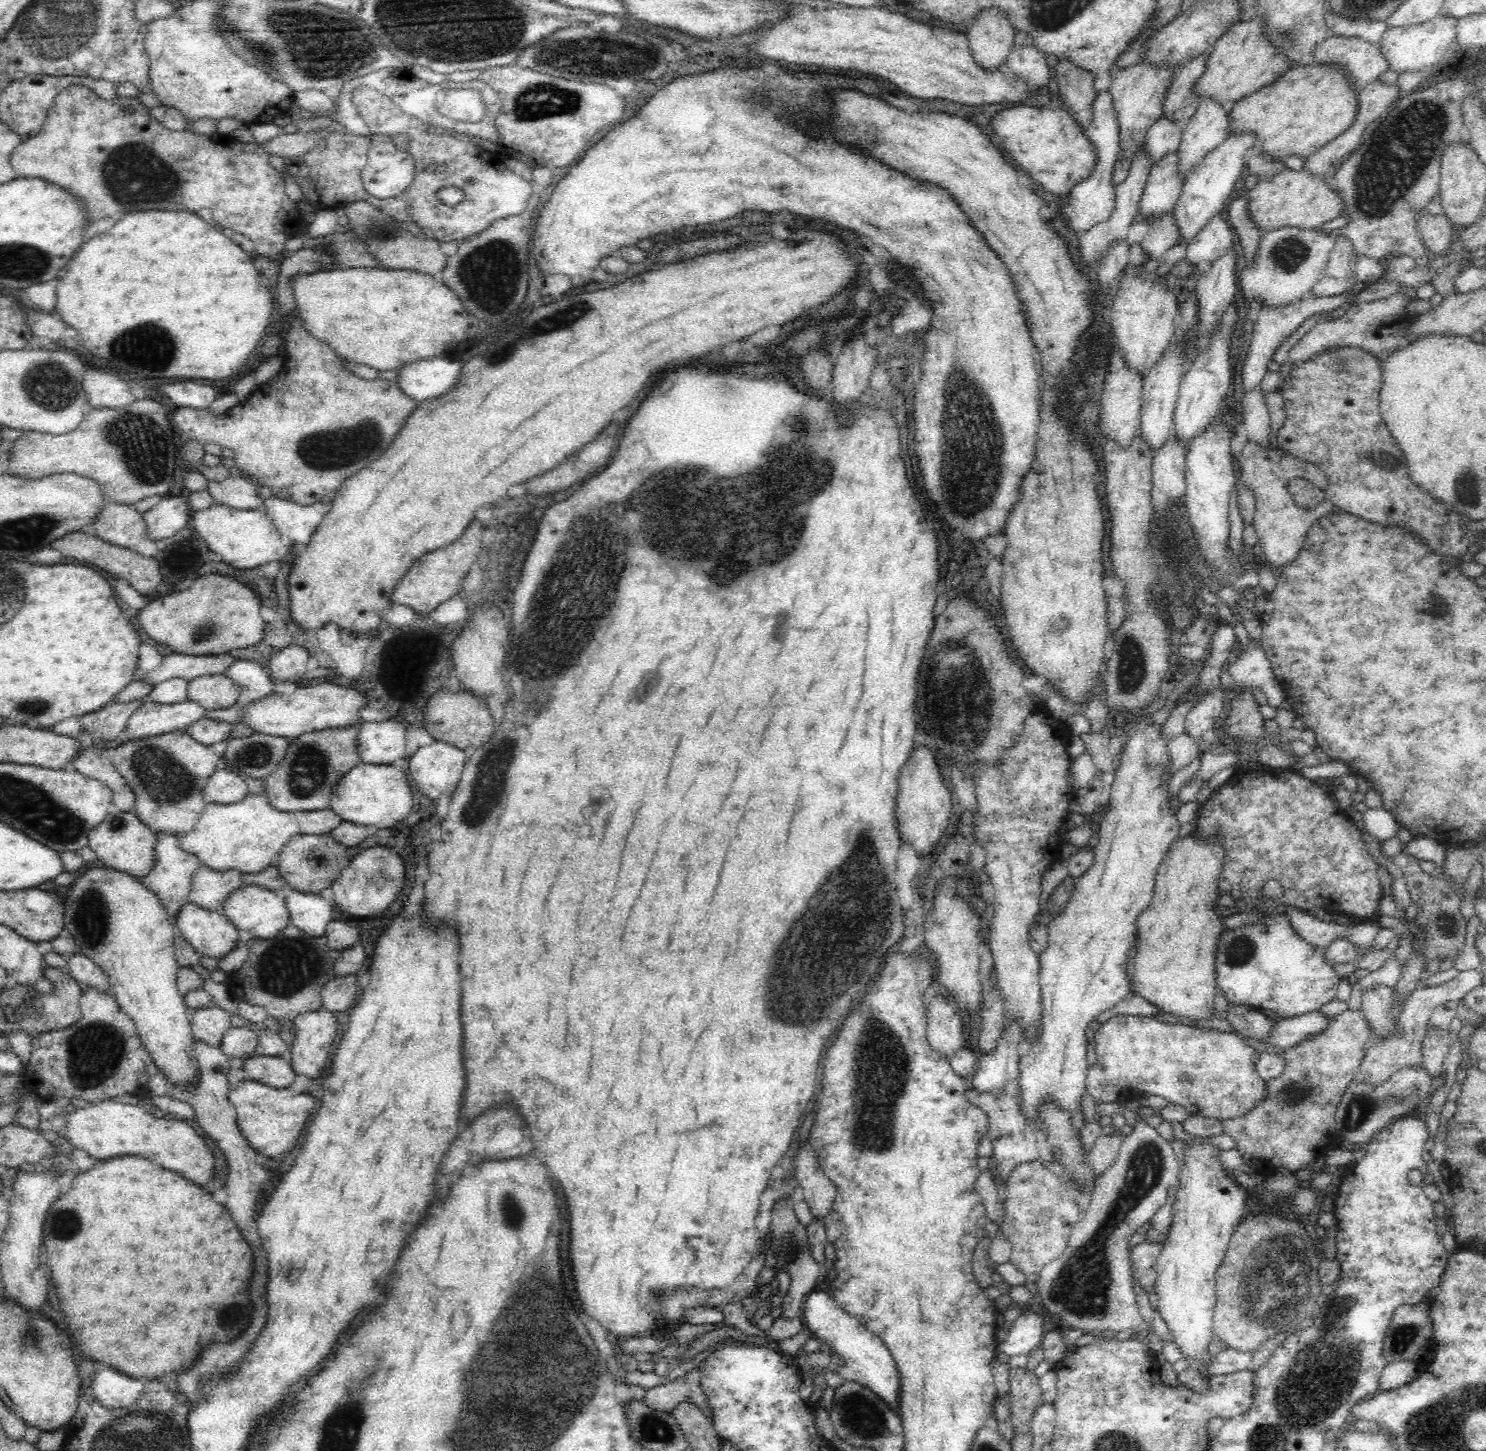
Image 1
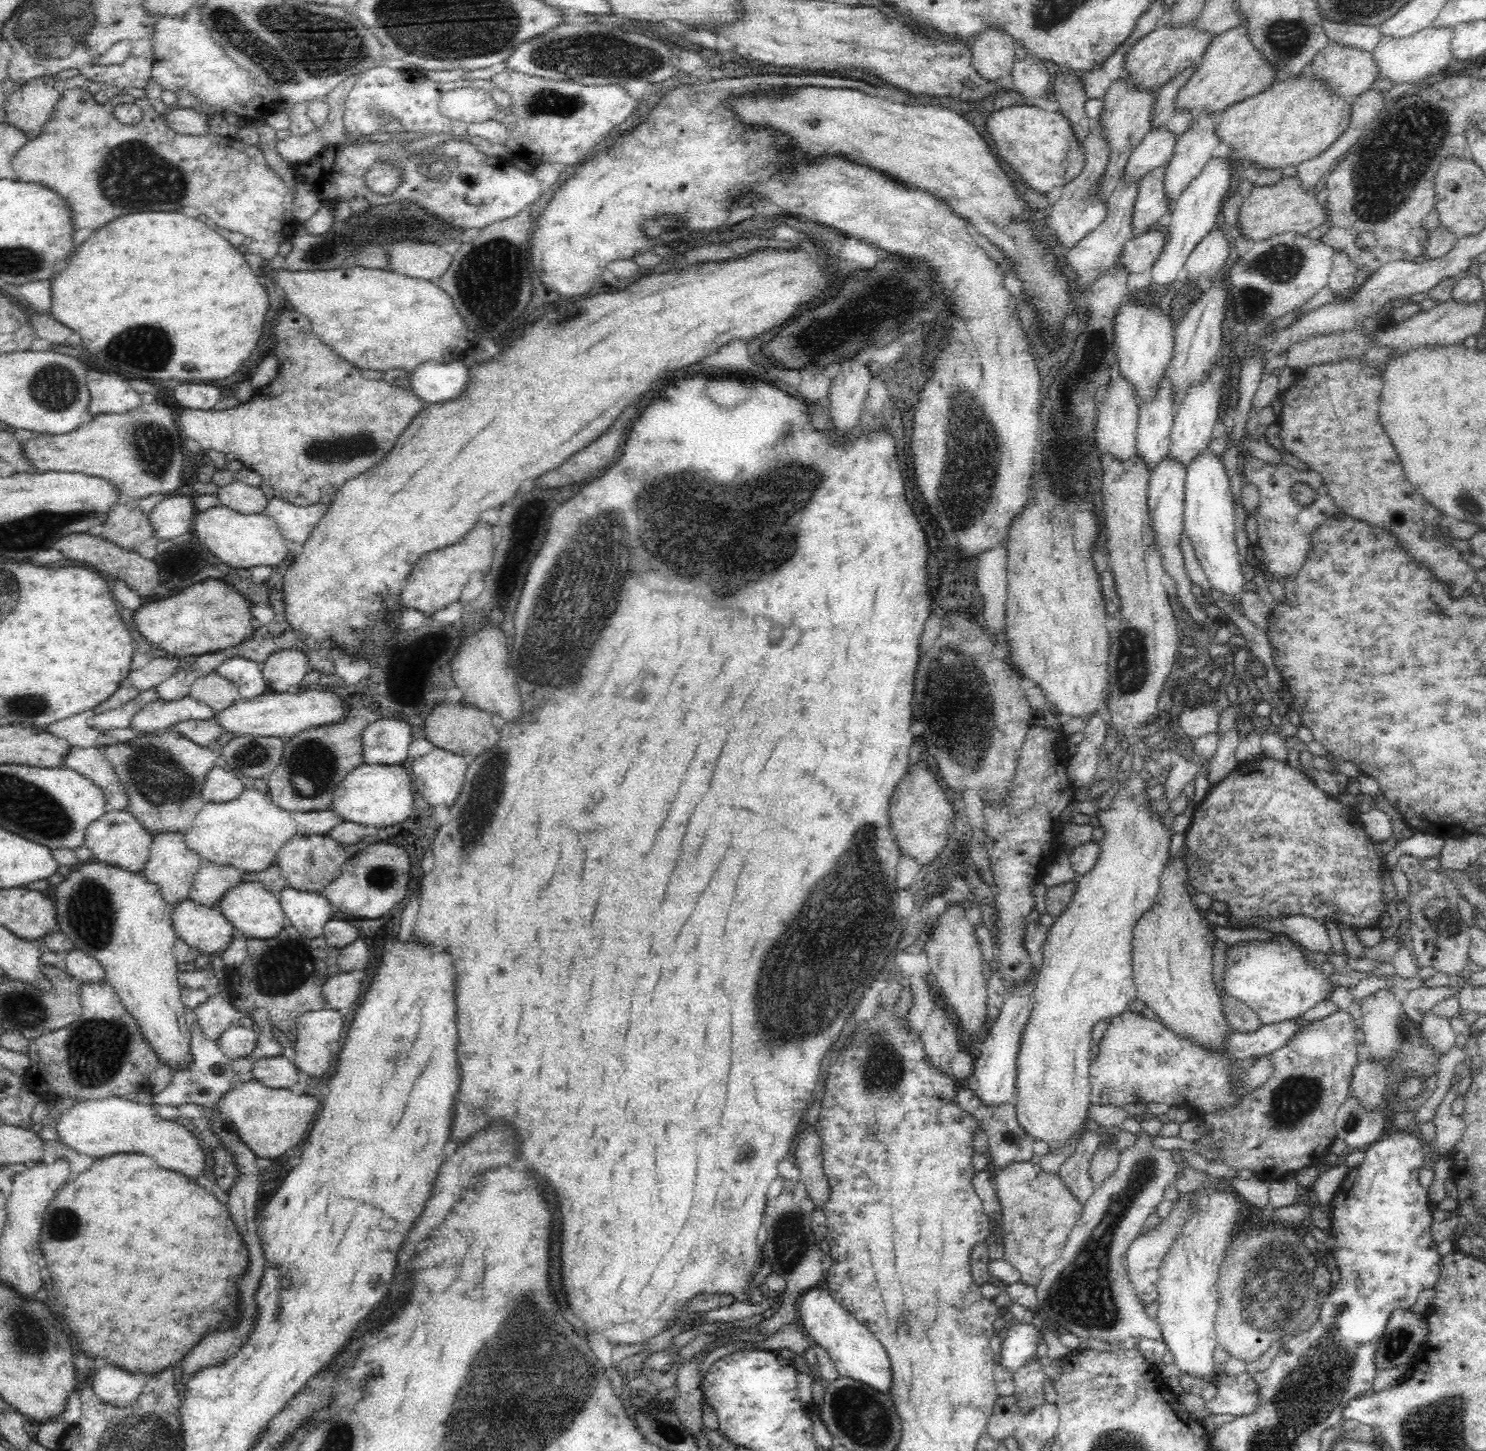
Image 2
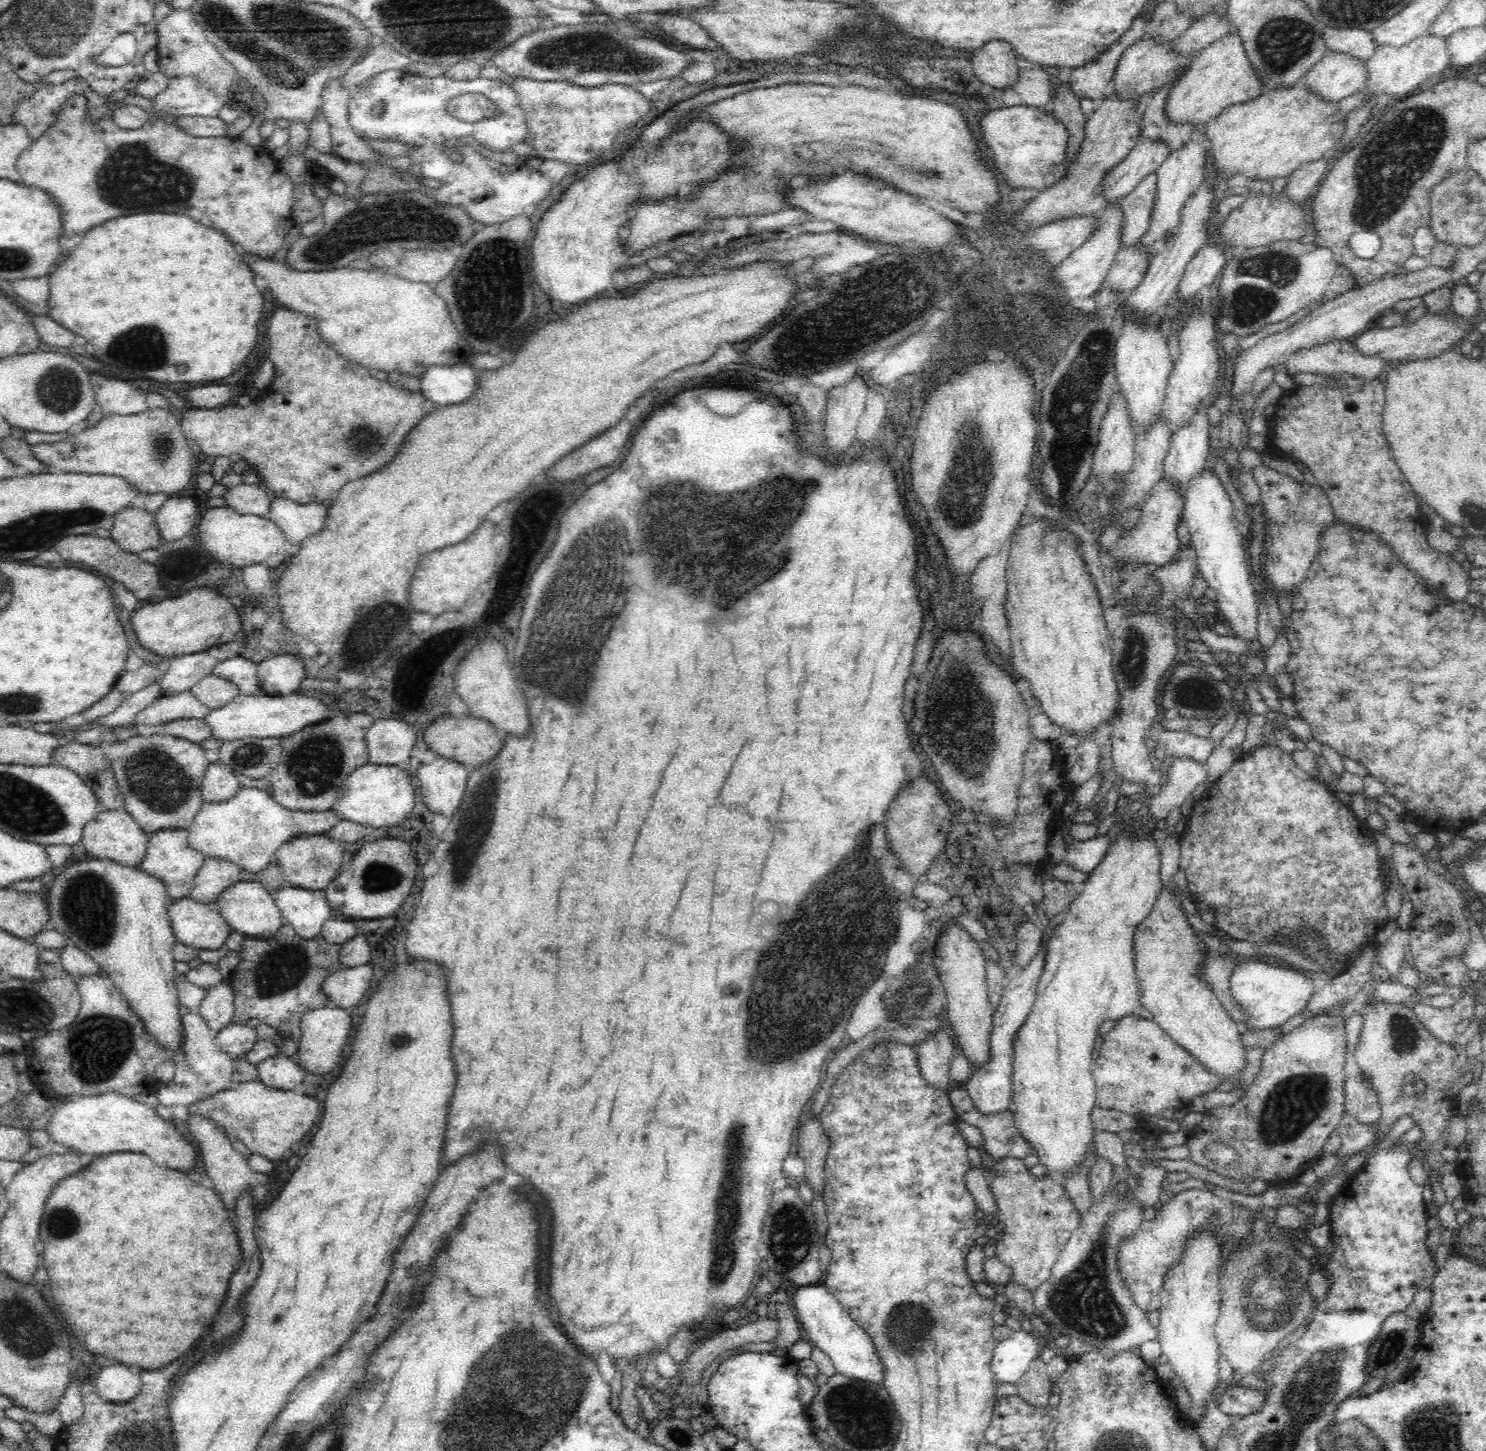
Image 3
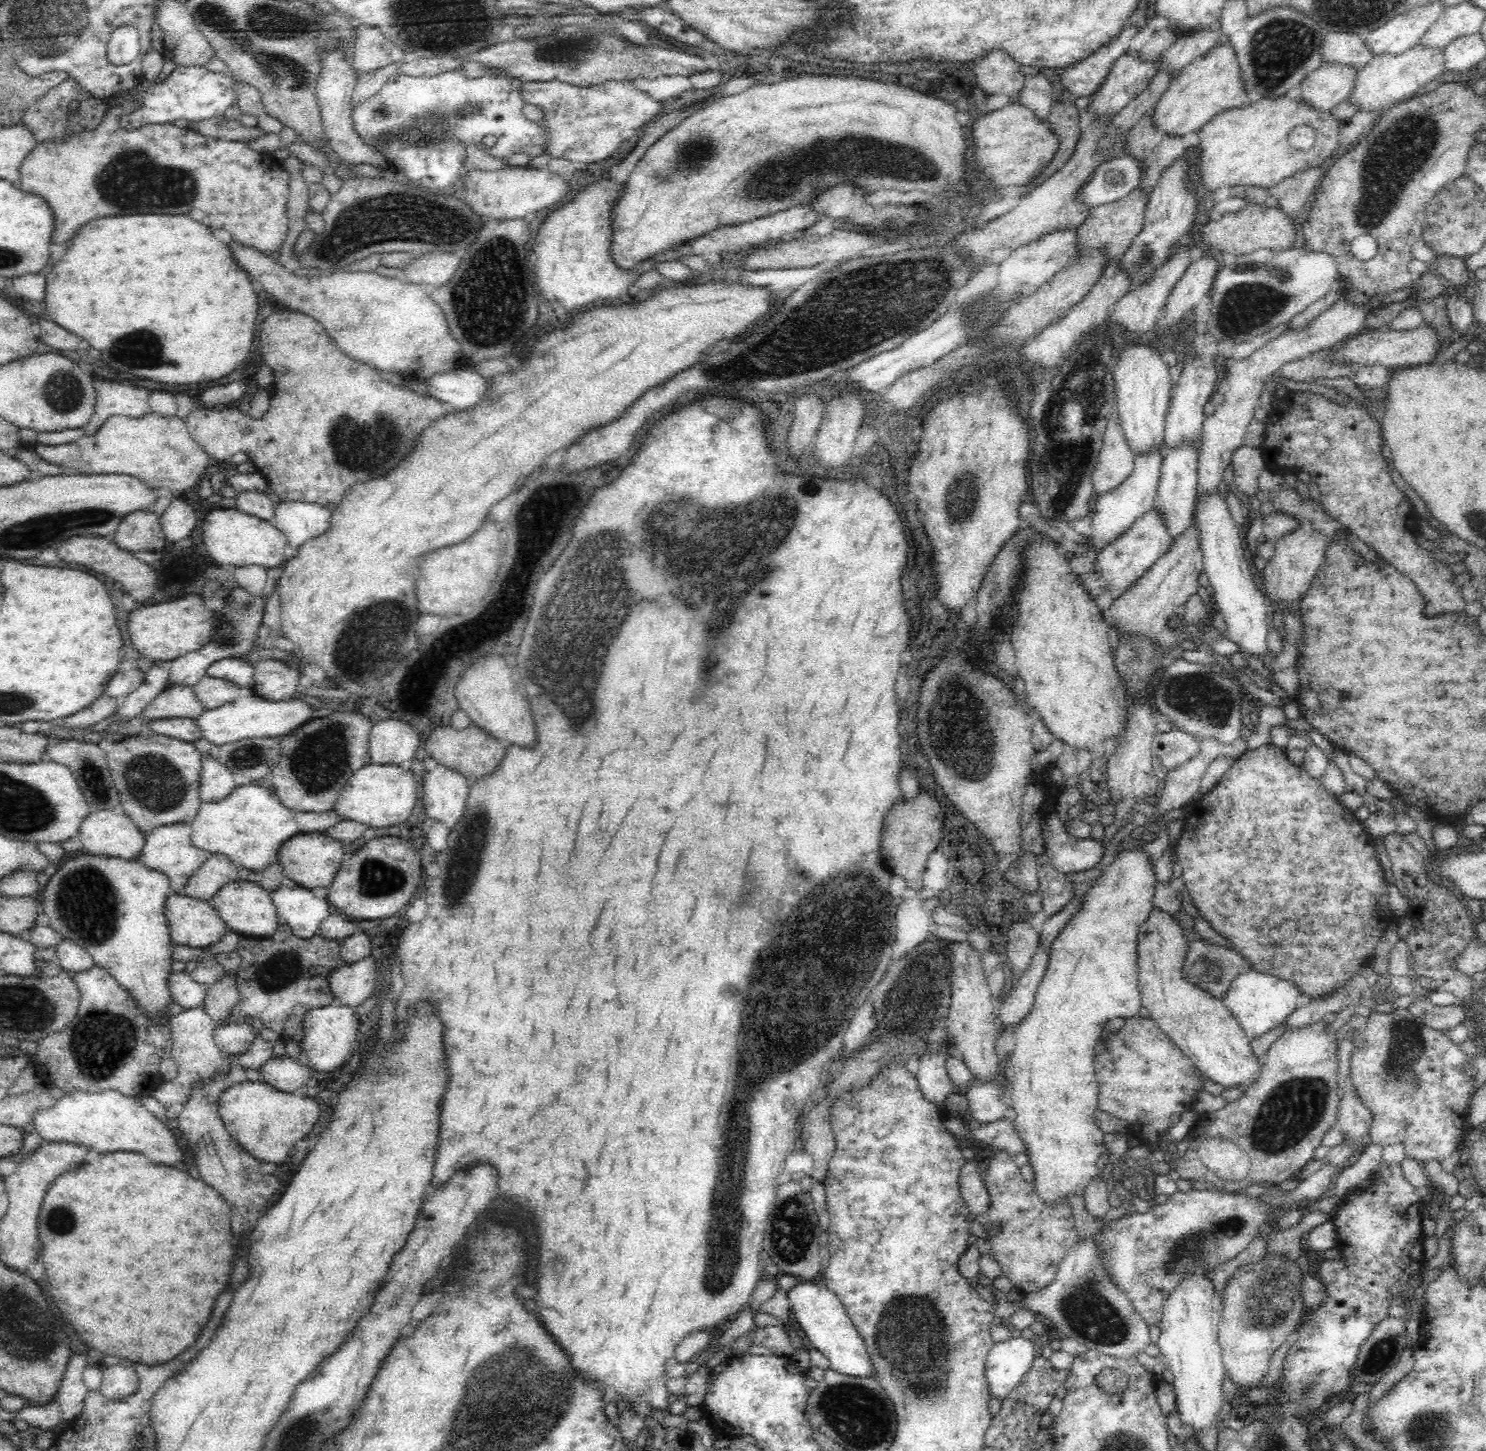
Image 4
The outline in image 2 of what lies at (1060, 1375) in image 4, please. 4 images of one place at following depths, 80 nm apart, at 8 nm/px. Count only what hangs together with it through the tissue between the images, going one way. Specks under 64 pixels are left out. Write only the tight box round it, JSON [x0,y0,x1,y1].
[1012,1359,1047,1410]

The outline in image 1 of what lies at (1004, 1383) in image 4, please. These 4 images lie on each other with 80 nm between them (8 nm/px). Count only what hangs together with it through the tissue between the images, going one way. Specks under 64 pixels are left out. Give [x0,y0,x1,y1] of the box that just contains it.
[997,1309,1045,1356]

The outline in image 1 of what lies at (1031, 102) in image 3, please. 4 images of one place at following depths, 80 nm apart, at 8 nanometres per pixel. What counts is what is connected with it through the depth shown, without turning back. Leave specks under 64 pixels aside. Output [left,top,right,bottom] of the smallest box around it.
[1006,45,1050,92]

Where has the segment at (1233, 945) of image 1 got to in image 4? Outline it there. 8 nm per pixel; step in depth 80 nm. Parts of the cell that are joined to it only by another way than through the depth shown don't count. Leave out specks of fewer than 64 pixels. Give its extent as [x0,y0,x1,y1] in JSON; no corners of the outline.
[1220,969,1298,1040]

